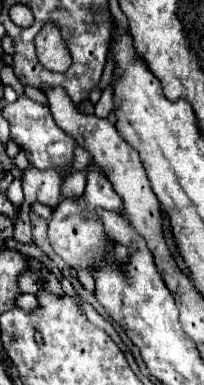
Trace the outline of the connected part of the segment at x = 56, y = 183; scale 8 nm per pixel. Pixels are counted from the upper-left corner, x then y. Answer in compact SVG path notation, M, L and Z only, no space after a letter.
M29 166L23 172L23 192L25 192L23 212L29 212L33 202L41 202L47 206L59 204L57 188L61 188L61 184L63 184L63 168L39 170Z

